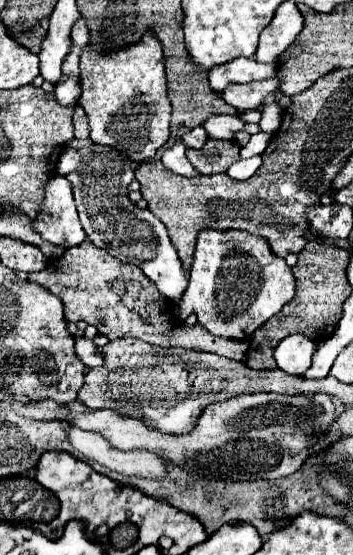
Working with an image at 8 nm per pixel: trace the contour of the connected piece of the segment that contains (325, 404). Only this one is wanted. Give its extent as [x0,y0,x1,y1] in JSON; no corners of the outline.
[19,393,335,479]

